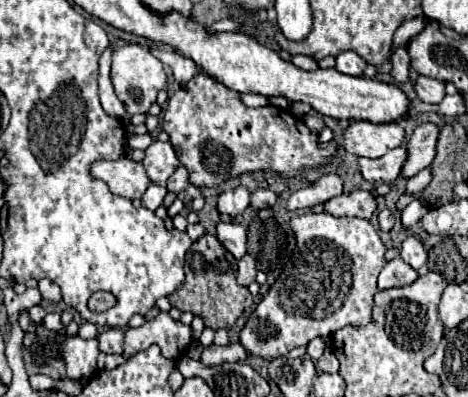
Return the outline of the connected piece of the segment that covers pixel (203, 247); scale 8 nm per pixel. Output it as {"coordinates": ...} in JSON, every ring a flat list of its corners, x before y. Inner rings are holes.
{"coordinates":[[205,234,203,238,199,238,197,242,193,242,191,250,185,256,185,282,183,286,179,286,179,290,175,290,175,294,169,294,169,302,171,306,179,308,181,312,191,312,195,316,201,316,205,320,205,326,217,330,217,328,231,328,233,322,241,316,241,312,253,304,253,298,249,294,249,290,245,286,239,286,237,280,237,260,219,244,217,236,213,234]]}

